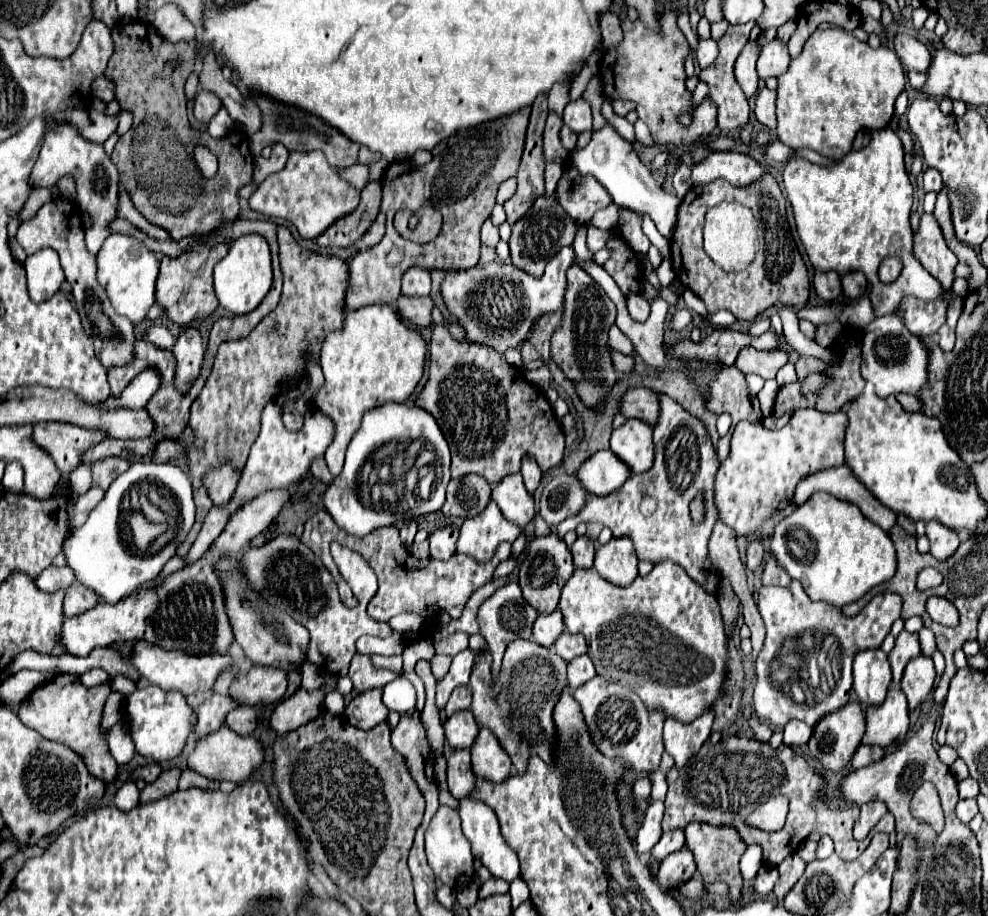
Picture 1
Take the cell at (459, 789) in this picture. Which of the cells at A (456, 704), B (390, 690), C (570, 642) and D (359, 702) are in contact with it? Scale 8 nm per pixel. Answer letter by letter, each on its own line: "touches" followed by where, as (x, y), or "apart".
A: apart
B: apart
C: apart
D: apart

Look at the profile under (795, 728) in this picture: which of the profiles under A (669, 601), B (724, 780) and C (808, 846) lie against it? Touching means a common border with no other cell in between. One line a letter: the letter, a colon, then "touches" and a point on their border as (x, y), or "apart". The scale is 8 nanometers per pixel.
A: apart
B: touches (790, 746)
C: apart

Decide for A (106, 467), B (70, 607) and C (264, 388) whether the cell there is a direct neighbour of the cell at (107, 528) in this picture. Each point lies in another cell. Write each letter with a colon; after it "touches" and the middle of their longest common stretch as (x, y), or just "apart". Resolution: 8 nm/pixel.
A: touches (119, 475)
B: touches (88, 588)
C: touches (182, 541)

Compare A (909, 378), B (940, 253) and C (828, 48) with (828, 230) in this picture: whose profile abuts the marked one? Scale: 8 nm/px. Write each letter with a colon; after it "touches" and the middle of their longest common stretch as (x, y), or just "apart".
A: touches (885, 314)
B: touches (925, 268)
C: touches (878, 129)

